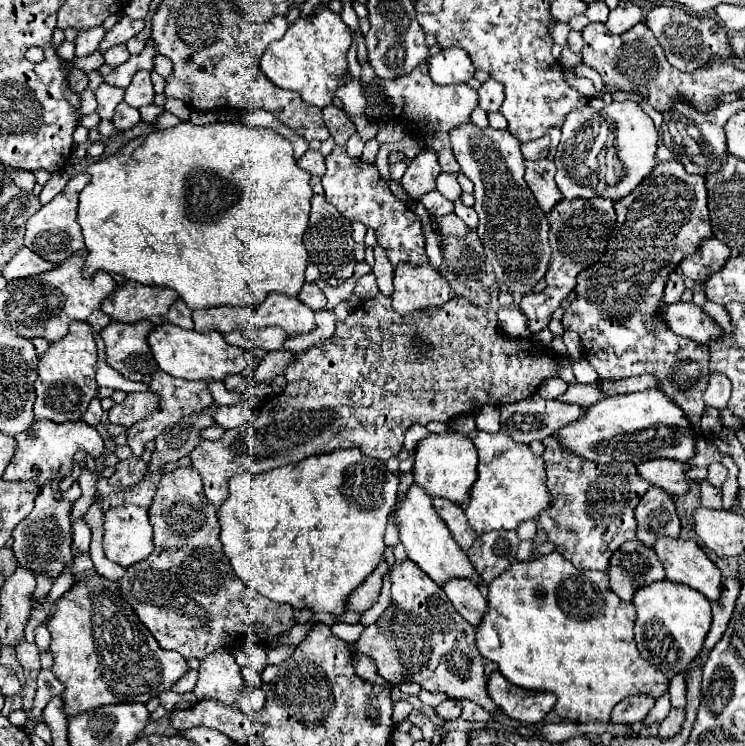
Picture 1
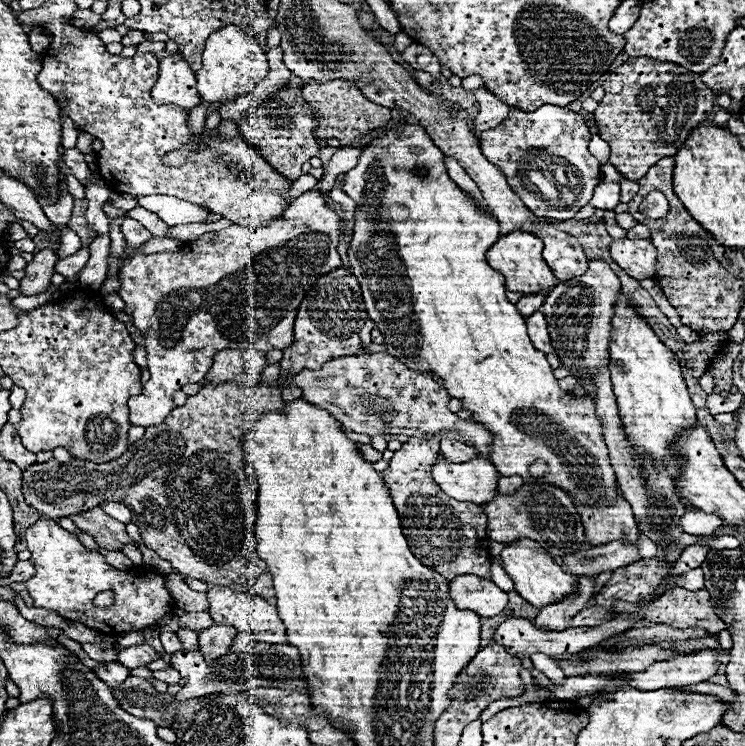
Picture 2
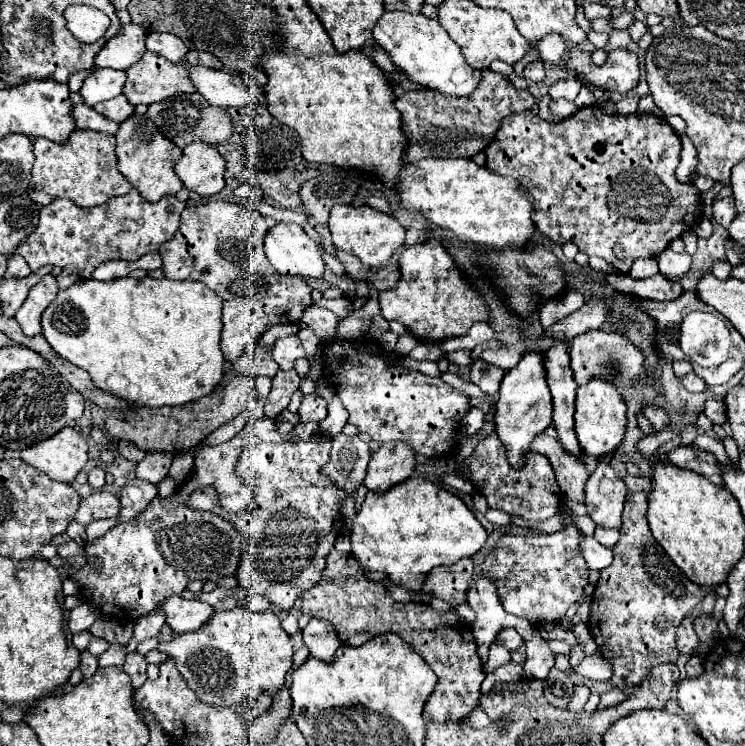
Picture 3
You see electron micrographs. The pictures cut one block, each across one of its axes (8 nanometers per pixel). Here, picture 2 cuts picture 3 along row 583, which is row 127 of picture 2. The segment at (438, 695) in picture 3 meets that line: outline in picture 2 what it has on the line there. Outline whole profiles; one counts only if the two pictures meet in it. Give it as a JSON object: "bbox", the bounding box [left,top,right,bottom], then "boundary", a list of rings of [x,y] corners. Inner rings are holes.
{"bbox":[304,82,390,144],"boundary":[[[310,82],[304,86],[304,98],[308,98],[316,114],[320,114],[320,130],[316,130],[316,136],[342,136],[342,144],[354,144],[368,130],[384,126],[384,118],[390,118],[388,108],[372,104],[356,86],[352,86],[352,82]]]}

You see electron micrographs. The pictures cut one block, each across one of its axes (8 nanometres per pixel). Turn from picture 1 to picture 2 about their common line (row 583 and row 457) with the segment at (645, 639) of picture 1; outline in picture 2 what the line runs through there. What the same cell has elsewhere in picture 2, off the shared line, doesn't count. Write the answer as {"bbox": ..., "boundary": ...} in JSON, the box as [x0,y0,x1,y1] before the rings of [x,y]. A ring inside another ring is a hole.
{"bbox":[610,292,696,478],"boundary":[[[622,292],[618,294],[614,308],[610,334],[610,372],[626,434],[632,438],[636,450],[648,452],[652,458],[666,462],[672,478],[676,478],[678,462],[668,442],[678,434],[678,430],[696,424],[696,410],[686,392],[680,364],[676,354],[654,334],[654,330],[638,314],[638,308],[632,306]]]}

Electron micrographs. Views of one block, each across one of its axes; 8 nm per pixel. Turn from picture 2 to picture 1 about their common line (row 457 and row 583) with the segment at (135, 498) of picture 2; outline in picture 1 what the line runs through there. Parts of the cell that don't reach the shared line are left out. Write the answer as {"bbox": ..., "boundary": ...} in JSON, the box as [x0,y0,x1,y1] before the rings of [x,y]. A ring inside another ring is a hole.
{"bbox":[120,468,294,660],"boundary":[[[178,468],[170,474],[164,474],[152,506],[148,508],[150,524],[154,528],[154,552],[148,560],[126,568],[126,576],[120,582],[120,592],[124,600],[128,600],[142,620],[142,624],[152,632],[156,642],[166,650],[176,650],[184,658],[202,660],[216,648],[236,648],[236,644],[244,642],[244,646],[252,644],[268,644],[276,636],[286,634],[294,626],[292,606],[276,604],[264,596],[256,596],[230,568],[228,558],[224,556],[220,544],[220,524],[216,508],[206,500],[202,492],[202,478],[194,468]]]}

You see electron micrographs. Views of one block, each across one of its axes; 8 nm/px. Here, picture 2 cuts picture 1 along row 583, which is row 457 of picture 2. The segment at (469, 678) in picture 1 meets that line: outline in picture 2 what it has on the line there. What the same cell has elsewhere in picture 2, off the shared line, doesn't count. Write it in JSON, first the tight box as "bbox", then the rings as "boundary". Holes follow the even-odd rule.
{"bbox":[382,438,490,580],"boundary":[[[410,438],[398,452],[394,452],[388,470],[382,474],[400,514],[404,536],[416,558],[420,558],[424,566],[444,574],[444,578],[450,580],[460,574],[480,574],[480,578],[490,580],[488,536],[484,530],[486,516],[482,514],[482,506],[458,502],[432,482],[428,466],[432,466],[432,458],[436,458],[438,452],[438,440]]]}

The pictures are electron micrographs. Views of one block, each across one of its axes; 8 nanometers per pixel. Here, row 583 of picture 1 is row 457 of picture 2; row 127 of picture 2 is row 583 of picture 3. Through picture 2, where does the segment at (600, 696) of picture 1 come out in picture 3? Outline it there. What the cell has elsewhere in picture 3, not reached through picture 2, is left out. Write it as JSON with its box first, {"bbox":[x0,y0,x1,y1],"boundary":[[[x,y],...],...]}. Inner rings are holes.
{"bbox":[352,478,486,604],"boundary":[[[408,478],[388,492],[368,492],[358,514],[352,520],[352,554],[370,572],[386,572],[394,584],[414,590],[422,596],[422,602],[429,604],[432,597],[422,590],[424,574],[434,566],[450,566],[462,558],[474,556],[486,544],[486,530],[468,510],[468,506],[448,490],[424,478]]]}

